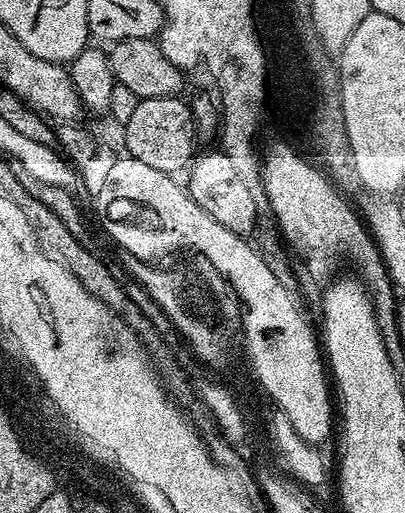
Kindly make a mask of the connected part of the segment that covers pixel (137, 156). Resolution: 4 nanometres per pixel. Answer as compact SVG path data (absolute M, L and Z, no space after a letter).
M180 97L139 100L134 113L122 127L124 143L135 162L151 165L154 170L162 169L162 173L170 176L175 176L176 171L183 172L191 164L197 150L198 128L192 118L191 106L182 100Z

